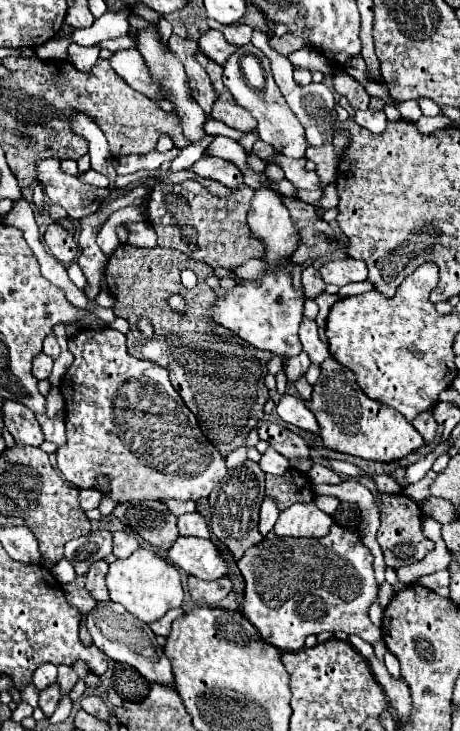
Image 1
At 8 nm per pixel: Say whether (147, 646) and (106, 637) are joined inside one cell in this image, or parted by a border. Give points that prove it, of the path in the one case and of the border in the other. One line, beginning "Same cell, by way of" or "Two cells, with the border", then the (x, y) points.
Same cell, by way of (127, 639)

